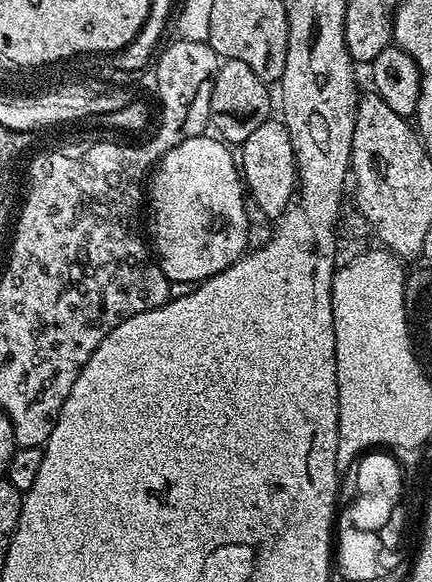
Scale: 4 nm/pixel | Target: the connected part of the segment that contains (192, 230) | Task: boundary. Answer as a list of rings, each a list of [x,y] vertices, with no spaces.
[[[198,137],[195,139],[188,139],[183,141],[178,147],[173,147],[166,155],[161,156],[159,162],[156,164],[155,170],[152,172],[153,184],[149,187],[149,195],[147,191],[147,207],[153,210],[153,239],[155,244],[155,255],[159,260],[161,272],[169,278],[170,284],[177,285],[177,283],[189,283],[185,285],[196,285],[204,283],[205,280],[210,279],[212,275],[218,275],[221,271],[226,271],[232,263],[237,262],[246,254],[245,231],[246,222],[244,217],[244,203],[246,196],[243,194],[243,179],[239,174],[238,164],[229,156],[230,148],[224,142],[218,141],[216,138]]]

